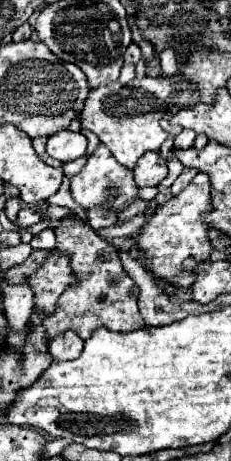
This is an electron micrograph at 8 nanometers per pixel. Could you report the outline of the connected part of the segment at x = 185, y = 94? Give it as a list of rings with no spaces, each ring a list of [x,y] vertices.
[[[175,75],[173,79],[143,77],[143,79],[133,79],[125,85],[115,81],[91,89],[85,107],[79,115],[81,127],[93,131],[121,165],[133,169],[137,159],[145,151],[159,151],[161,143],[167,139],[167,133],[159,125],[163,113],[175,103],[179,103],[181,107],[191,107],[199,103],[199,93],[195,85],[187,83],[179,75]]]

